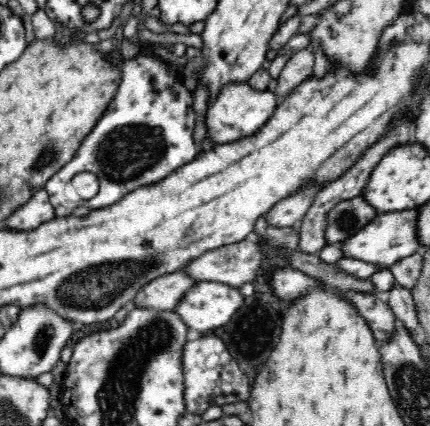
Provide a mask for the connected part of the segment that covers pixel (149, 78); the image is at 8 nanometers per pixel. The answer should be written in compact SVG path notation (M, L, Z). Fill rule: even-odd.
M140 54L123 62L121 84L112 103L92 132L82 140L76 156L56 171L45 185L55 218L72 216L78 206L90 209L110 206L125 194L160 182L195 159L193 90L174 86L176 80L166 70L168 66L155 56ZM78 172L92 172L98 177L100 189L93 198L81 199L71 190L70 182Z

